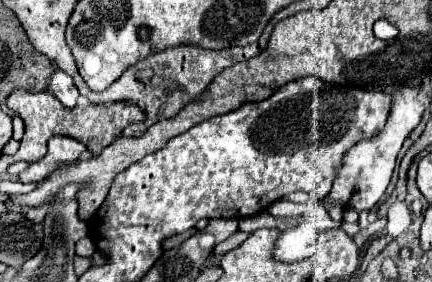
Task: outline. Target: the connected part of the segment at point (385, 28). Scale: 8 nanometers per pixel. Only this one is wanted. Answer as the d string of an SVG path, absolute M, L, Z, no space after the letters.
M378 20L378 22L374 24L374 32L376 32L378 38L382 38L382 40L390 40L390 38L396 38L398 28L392 26L388 20Z

